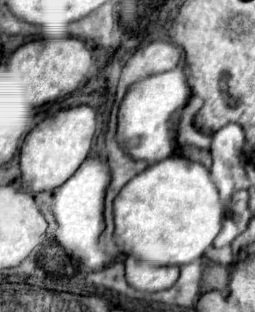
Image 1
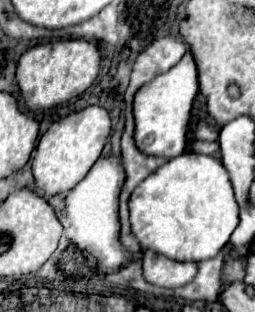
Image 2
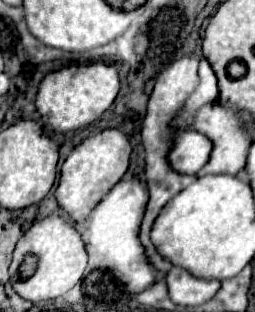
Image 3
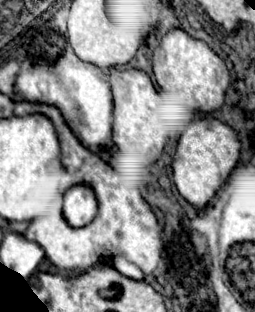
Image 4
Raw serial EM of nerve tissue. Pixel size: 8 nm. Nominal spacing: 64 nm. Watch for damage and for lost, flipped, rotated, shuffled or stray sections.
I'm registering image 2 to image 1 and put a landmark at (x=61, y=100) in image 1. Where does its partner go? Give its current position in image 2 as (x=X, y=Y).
(x=69, y=103)

